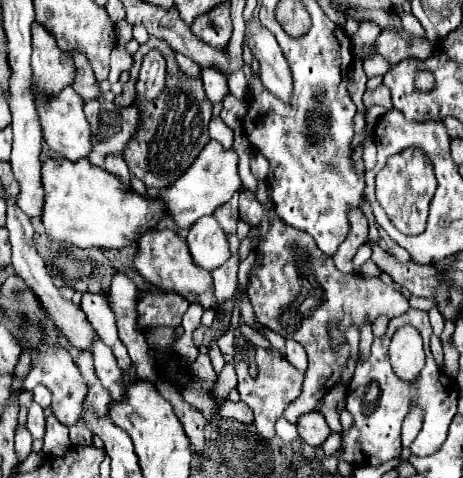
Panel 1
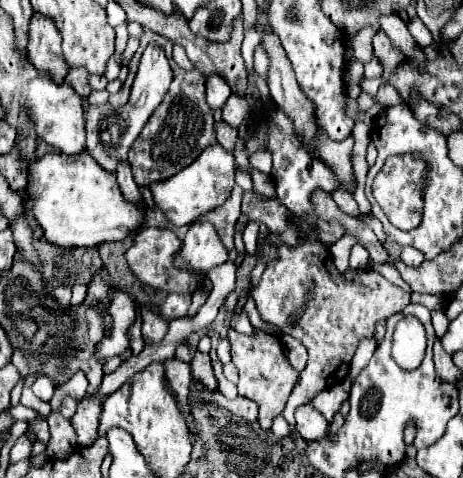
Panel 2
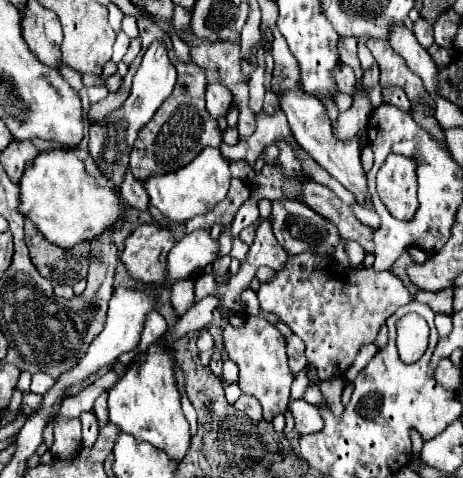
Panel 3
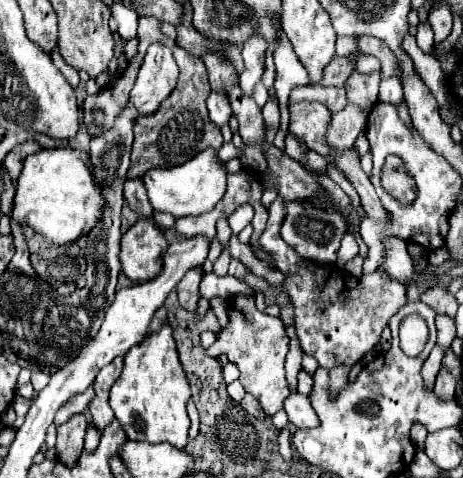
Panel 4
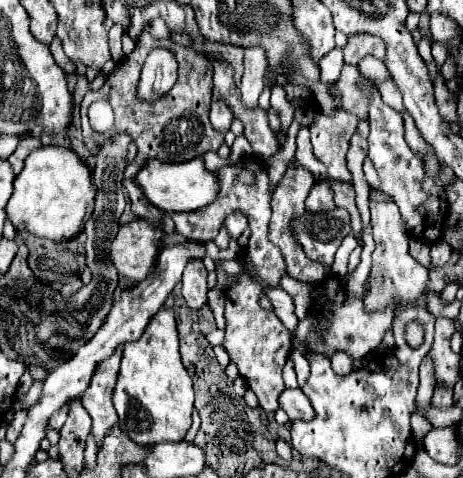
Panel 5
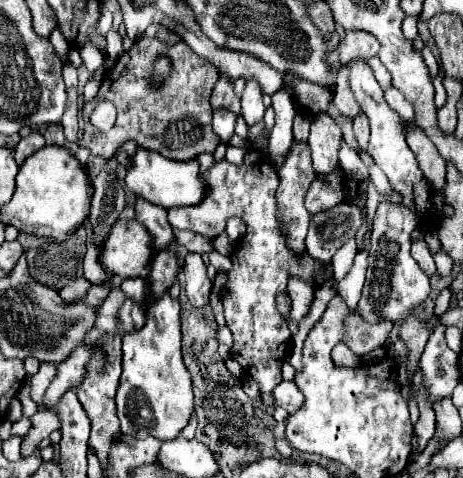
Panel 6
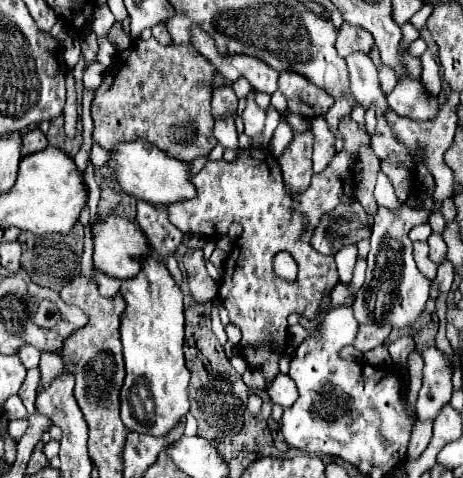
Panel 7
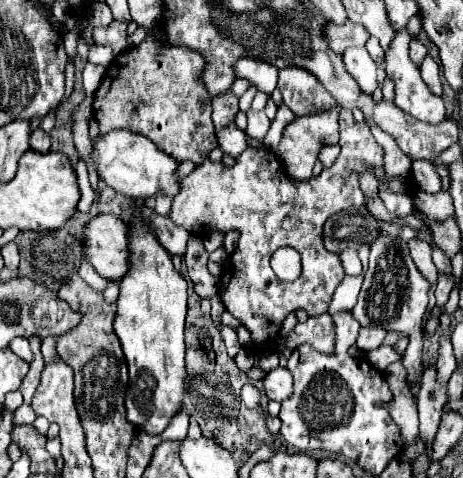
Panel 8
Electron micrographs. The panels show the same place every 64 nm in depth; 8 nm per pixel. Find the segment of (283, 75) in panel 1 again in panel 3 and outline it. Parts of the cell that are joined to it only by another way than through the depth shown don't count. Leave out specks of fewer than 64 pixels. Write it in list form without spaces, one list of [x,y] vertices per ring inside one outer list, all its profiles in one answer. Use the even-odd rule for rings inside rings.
[[[288,90],[282,98],[280,98],[280,106],[288,118],[288,124],[294,132],[294,138],[298,140],[298,144],[308,150],[312,154],[312,158],[316,162],[320,162],[338,182],[342,182],[344,188],[348,188],[360,202],[360,206],[368,208],[374,212],[374,202],[372,196],[368,192],[368,184],[366,184],[366,172],[360,166],[360,144],[356,138],[348,140],[348,142],[340,142],[332,136],[332,126],[330,126],[330,116],[326,106],[318,100],[308,96],[302,90]]]

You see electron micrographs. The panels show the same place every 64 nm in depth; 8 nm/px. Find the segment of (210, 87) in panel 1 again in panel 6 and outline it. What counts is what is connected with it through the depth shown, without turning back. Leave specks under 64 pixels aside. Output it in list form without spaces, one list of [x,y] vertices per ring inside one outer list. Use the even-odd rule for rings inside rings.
[[[214,112],[214,120],[212,120],[214,134],[216,134],[224,144],[228,144],[230,138],[234,136],[236,118],[238,118],[238,114],[234,114],[234,112]]]

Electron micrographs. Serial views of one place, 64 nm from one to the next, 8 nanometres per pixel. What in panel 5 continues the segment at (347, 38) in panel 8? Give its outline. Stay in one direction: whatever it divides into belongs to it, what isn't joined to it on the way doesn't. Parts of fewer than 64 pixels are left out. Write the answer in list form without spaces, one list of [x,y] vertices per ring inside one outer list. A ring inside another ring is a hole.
[[[352,34],[344,48],[344,62],[358,64],[368,54],[382,60],[384,58],[384,42],[376,36],[368,36],[368,34]]]

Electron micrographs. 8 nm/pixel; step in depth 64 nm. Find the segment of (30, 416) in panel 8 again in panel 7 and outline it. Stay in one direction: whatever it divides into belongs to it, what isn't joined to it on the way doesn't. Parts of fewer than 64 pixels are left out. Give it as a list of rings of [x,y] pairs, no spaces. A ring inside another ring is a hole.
[[[20,418],[20,420],[10,420],[10,426],[8,426],[8,434],[11,438],[18,442],[22,438],[22,434],[26,432],[28,428],[28,418]]]

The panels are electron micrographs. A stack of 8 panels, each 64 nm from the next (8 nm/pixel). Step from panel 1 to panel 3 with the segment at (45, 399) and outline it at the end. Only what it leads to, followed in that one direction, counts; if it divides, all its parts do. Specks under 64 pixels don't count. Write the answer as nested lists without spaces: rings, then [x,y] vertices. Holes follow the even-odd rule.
[[[34,374],[32,376],[32,386],[30,386],[30,390],[32,392],[36,392],[36,394],[44,394],[50,386],[52,386],[52,378],[48,376],[48,374]]]

